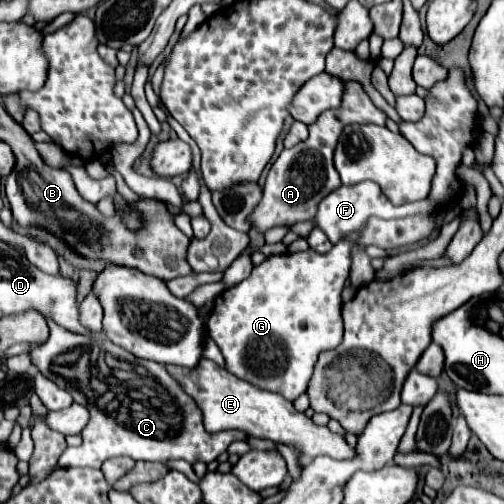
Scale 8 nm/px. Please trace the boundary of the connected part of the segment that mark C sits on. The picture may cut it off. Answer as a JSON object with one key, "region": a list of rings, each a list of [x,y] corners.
{"region":[[[46,318],[46,322],[50,326],[50,338],[42,346],[30,352],[32,362],[38,366],[38,370],[46,378],[66,388],[76,402],[82,402],[90,410],[90,422],[82,430],[82,438],[84,438],[82,446],[78,448],[68,446],[58,460],[60,468],[70,468],[70,466],[100,468],[102,462],[112,456],[130,456],[134,460],[148,460],[148,462],[166,462],[166,460],[180,458],[190,464],[198,460],[208,464],[216,460],[222,452],[226,452],[230,442],[246,440],[246,434],[240,430],[220,430],[216,434],[206,432],[198,406],[188,394],[184,394],[184,390],[166,372],[162,364],[156,364],[152,360],[142,360],[142,358],[136,358],[134,354],[128,354],[124,348],[112,344],[104,334],[100,336],[72,334],[64,330],[62,326],[56,326],[52,318]]]}

